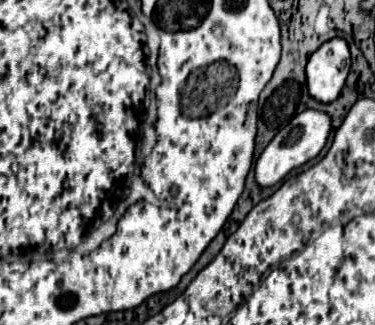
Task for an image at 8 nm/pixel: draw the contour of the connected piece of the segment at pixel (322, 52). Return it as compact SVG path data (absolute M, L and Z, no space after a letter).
M343 38L325 42L307 62L307 90L317 102L329 104L337 100L349 74L349 46Z

